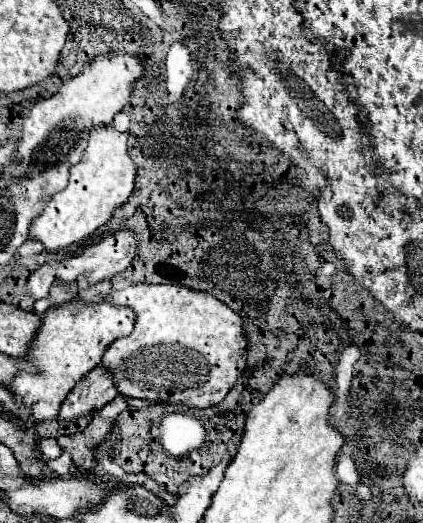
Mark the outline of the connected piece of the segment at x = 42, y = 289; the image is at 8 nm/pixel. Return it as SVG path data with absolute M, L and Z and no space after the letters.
M130 229L118 231L118 233L102 239L100 243L88 247L88 249L86 249L82 255L78 255L78 257L70 257L70 259L62 259L62 261L50 261L50 263L42 265L36 273L30 275L30 279L28 279L28 291L32 293L34 299L42 299L42 297L48 295L48 289L50 289L50 285L54 283L56 277L60 277L60 279L64 279L64 281L70 283L70 281L76 281L78 275L84 273L84 275L88 277L90 285L94 285L94 283L98 283L98 281L102 281L102 279L114 277L116 273L122 273L122 271L132 263L134 255L136 255L136 251L138 251L138 243L140 243L140 239L138 239L138 235L136 235L134 231L130 231Z

